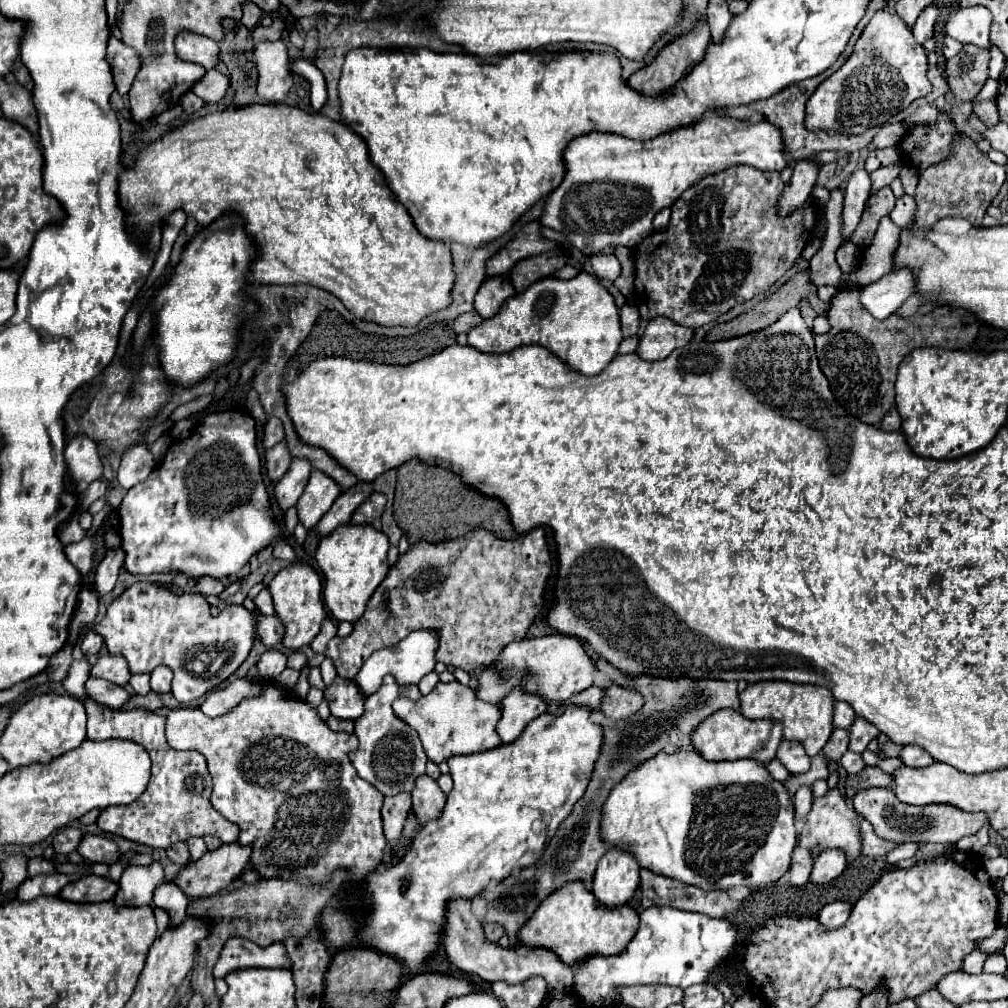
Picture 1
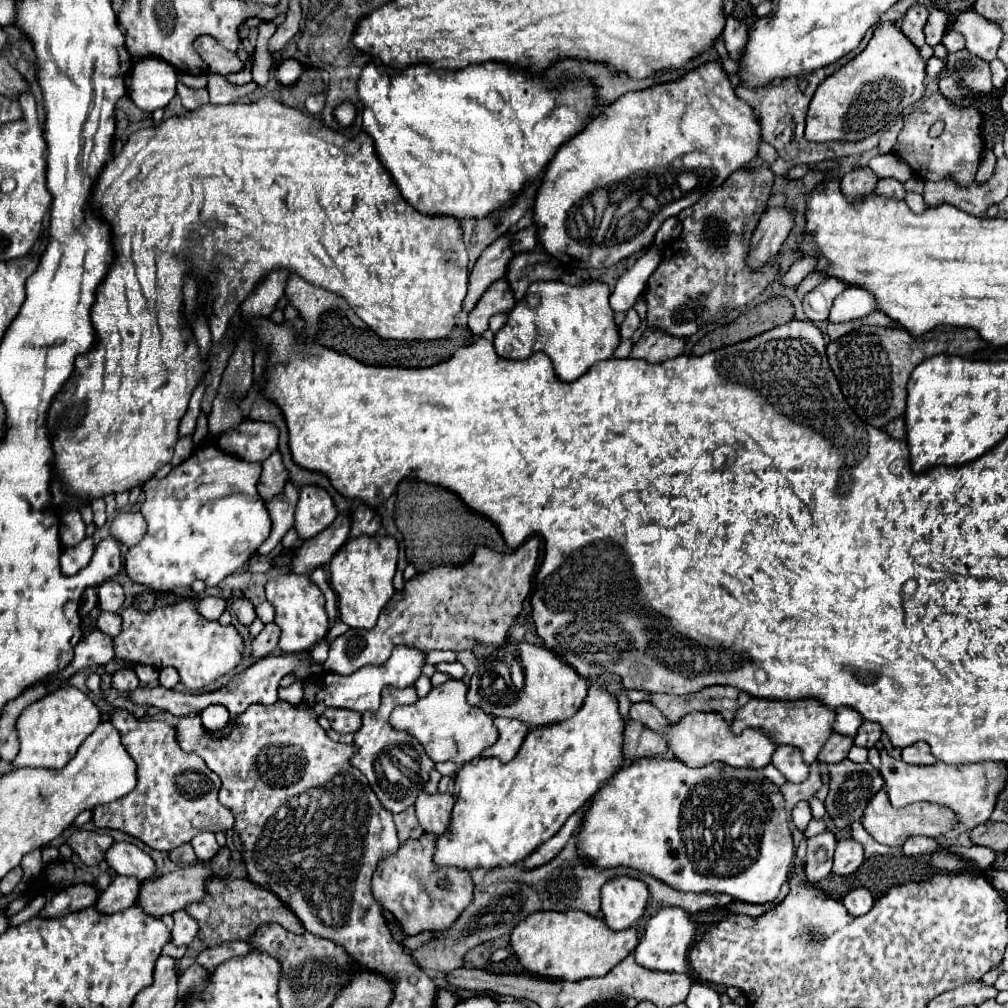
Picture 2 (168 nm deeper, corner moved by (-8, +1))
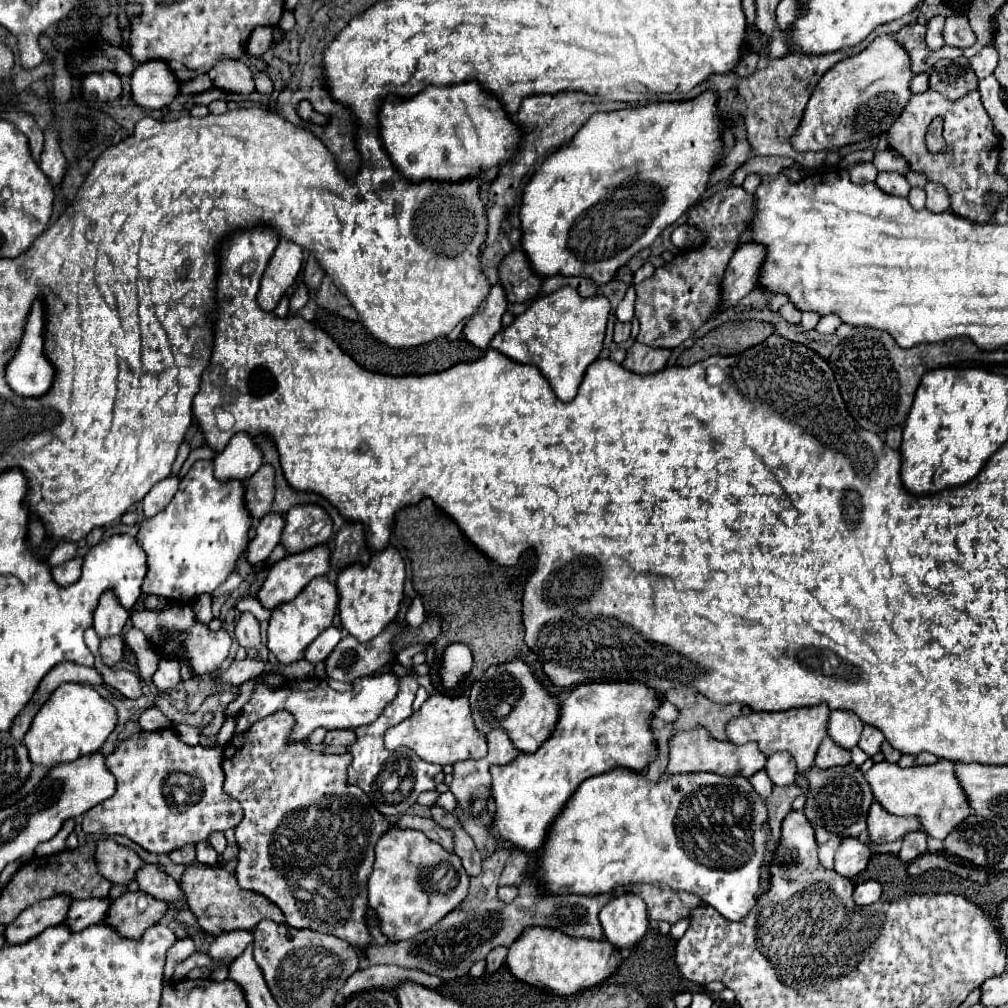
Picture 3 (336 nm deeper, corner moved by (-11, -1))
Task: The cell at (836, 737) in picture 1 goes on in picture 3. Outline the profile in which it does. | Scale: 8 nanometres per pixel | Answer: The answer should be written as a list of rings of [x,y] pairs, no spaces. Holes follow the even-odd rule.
[[[826,737],[816,753],[816,767],[818,769],[830,769],[836,765],[848,765],[850,763],[850,751],[836,745],[830,737]]]

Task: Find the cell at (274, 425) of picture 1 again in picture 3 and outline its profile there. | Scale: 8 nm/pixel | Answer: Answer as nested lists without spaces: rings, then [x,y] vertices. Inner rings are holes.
[[[236,433],[214,459],[214,475],[220,481],[250,479],[262,467],[262,451],[248,433]]]

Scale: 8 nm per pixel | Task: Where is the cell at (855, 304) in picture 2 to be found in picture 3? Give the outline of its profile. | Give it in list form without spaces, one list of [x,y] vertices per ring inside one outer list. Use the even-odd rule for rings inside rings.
[[[830,313],[820,319],[820,323],[816,325],[816,331],[818,333],[834,333],[840,325],[842,325],[842,319],[836,313]]]

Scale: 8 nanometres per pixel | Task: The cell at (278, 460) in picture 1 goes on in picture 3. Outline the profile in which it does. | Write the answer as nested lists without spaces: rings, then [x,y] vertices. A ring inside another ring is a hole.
[[[262,465],[246,481],[246,507],[254,519],[260,519],[270,511],[270,501],[274,501],[274,467]]]

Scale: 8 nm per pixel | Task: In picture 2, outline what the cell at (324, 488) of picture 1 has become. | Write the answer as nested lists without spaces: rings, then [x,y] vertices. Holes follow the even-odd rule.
[[[301,487],[295,509],[295,529],[299,539],[311,539],[327,529],[337,517],[337,509],[327,491],[319,487]]]

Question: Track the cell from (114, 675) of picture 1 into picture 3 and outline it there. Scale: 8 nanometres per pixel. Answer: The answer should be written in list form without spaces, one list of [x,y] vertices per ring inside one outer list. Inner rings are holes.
[[[96,655],[96,669],[102,673],[102,677],[104,677],[104,681],[108,683],[108,685],[112,685],[114,689],[117,689],[124,697],[128,697],[128,699],[138,699],[140,697],[140,677],[134,671],[130,671],[130,669],[120,669],[120,671],[114,671],[114,669],[110,669],[110,667],[106,667],[106,665],[102,665],[102,661],[100,661],[100,657]]]

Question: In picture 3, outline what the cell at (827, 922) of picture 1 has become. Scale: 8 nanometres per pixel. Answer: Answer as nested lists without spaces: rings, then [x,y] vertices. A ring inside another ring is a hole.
[[[864,881],[854,889],[854,901],[862,907],[872,905],[880,899],[880,893],[882,893],[882,887],[878,881]]]

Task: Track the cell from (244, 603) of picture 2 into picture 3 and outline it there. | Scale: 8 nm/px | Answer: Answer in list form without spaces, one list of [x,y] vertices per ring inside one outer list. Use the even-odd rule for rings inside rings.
[[[242,613],[236,621],[236,641],[246,649],[258,649],[260,645],[260,623],[252,613]]]

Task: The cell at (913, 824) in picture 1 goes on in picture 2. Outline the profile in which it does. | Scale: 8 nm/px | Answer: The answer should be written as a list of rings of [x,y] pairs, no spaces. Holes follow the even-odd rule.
[[[879,791],[869,801],[861,823],[875,841],[879,841],[883,845],[903,845],[905,839],[913,837],[913,835],[939,837],[939,835],[947,833],[947,827],[951,827],[951,823],[955,823],[955,815],[951,815],[951,811],[947,811],[943,807],[935,807],[929,803],[913,803],[913,805],[907,805],[903,809],[895,809],[895,807],[891,807],[887,793]]]

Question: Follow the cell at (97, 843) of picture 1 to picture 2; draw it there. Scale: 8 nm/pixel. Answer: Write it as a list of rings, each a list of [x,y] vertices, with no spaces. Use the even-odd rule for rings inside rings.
[[[115,843],[111,851],[107,851],[107,863],[119,873],[127,877],[135,877],[137,881],[153,879],[157,873],[155,861],[131,843]]]

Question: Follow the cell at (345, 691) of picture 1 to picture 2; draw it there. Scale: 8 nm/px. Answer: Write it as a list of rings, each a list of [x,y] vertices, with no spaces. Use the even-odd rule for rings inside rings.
[[[325,711],[325,717],[329,719],[333,731],[337,733],[355,733],[361,727],[361,713],[357,711]]]

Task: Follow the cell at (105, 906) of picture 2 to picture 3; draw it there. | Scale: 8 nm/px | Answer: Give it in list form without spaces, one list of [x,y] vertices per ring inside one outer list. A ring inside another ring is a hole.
[[[110,897],[74,901],[68,911],[66,925],[70,925],[72,931],[82,931],[94,923],[102,923],[108,915],[108,907],[110,907]]]

